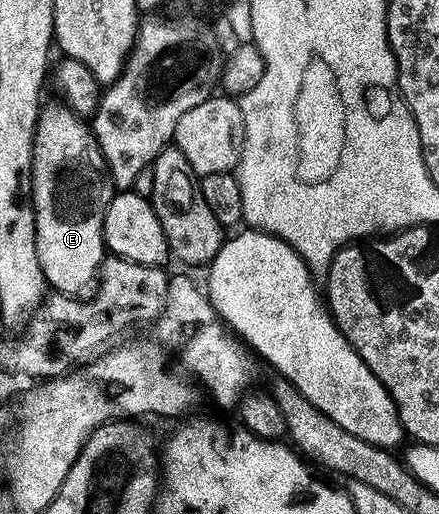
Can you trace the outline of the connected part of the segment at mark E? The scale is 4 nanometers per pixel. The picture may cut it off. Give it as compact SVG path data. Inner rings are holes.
M47 103L38 113L38 128L34 132L34 157L32 158L32 170L30 171L30 195L34 198L34 225L36 226L36 252L38 261L42 267L42 273L46 279L47 285L55 293L64 296L73 296L75 298L86 298L95 291L96 285L100 279L102 271L102 261L107 255L108 249L106 241L102 239L102 227L108 206L112 202L116 191L116 185L113 178L110 177L110 168L106 165L104 154L98 145L98 139L94 137L91 125L87 123L78 113L73 112L71 108L66 107L65 103L58 104Z

